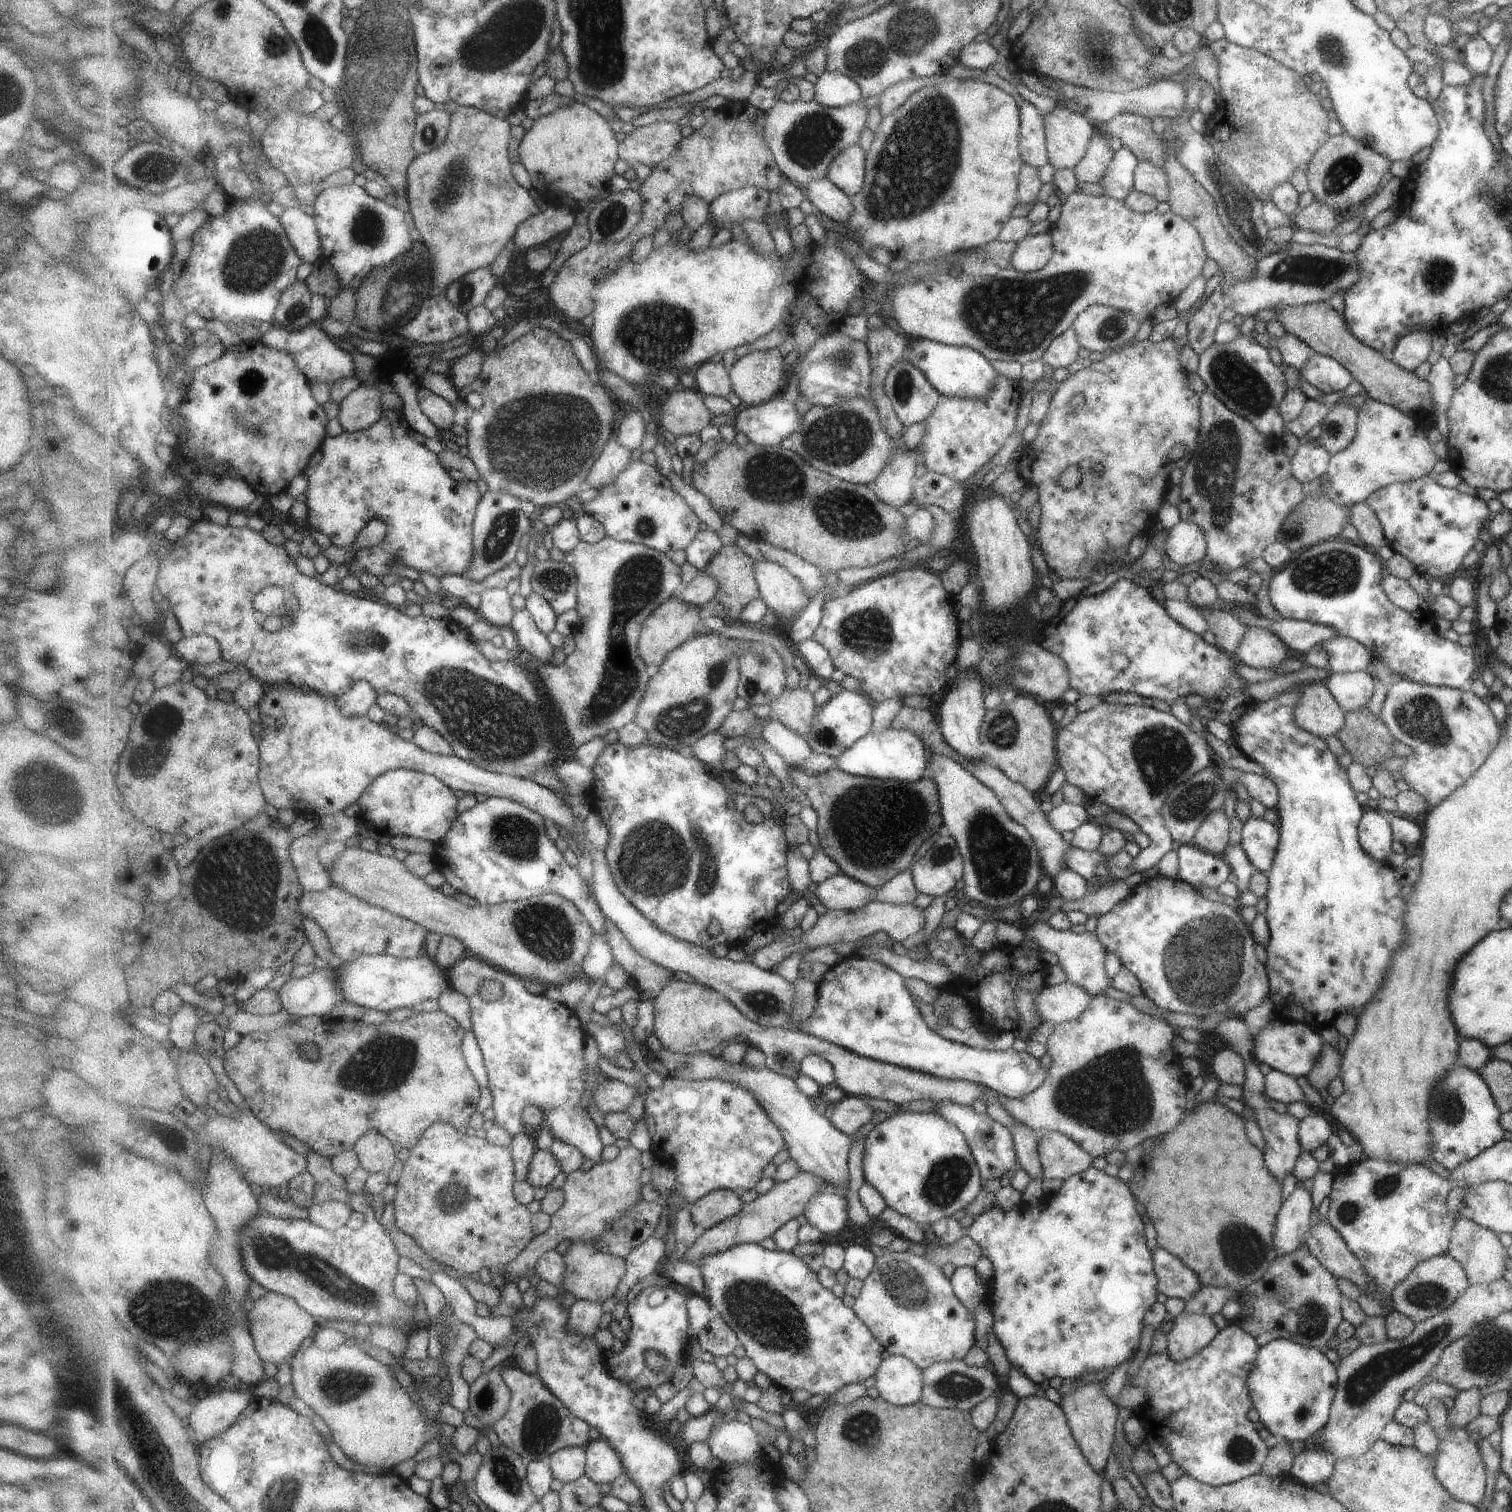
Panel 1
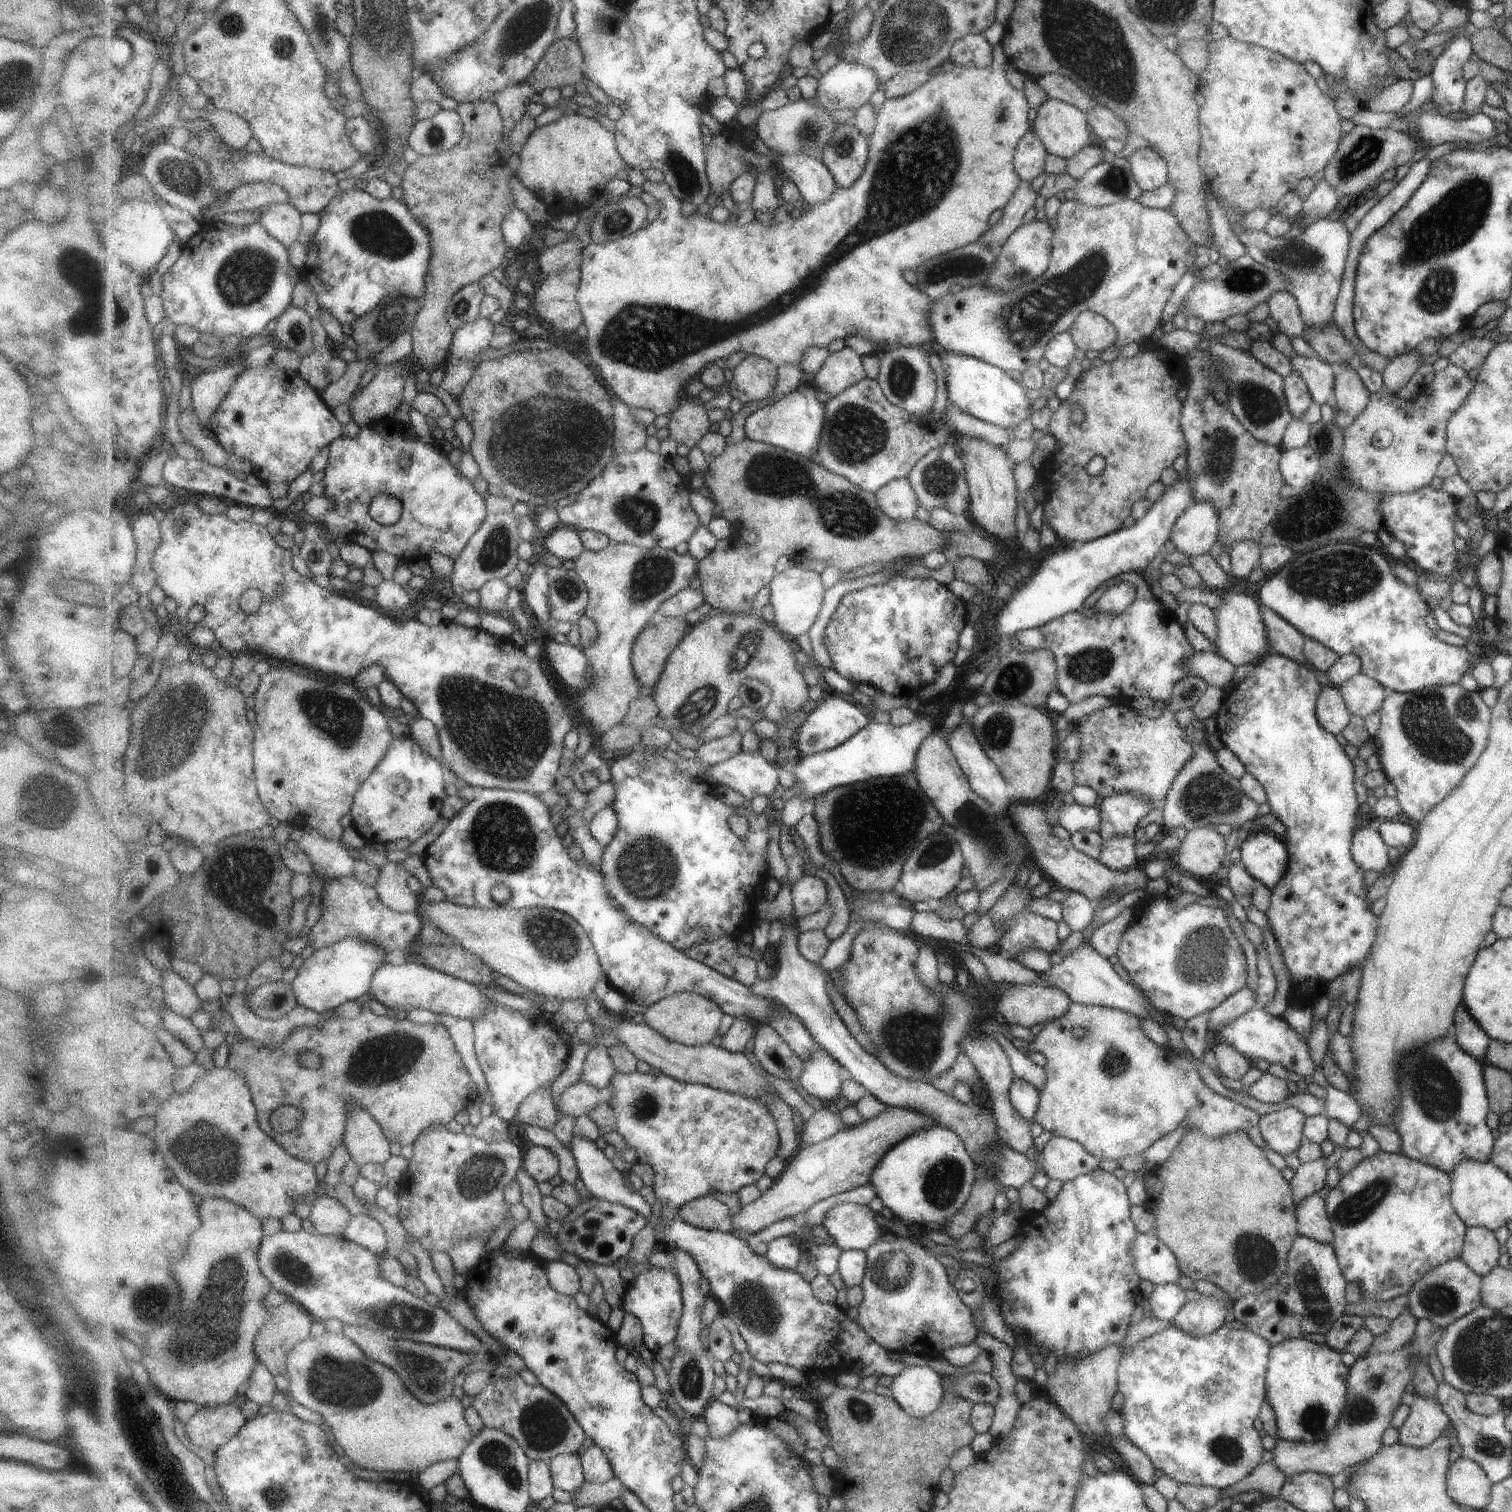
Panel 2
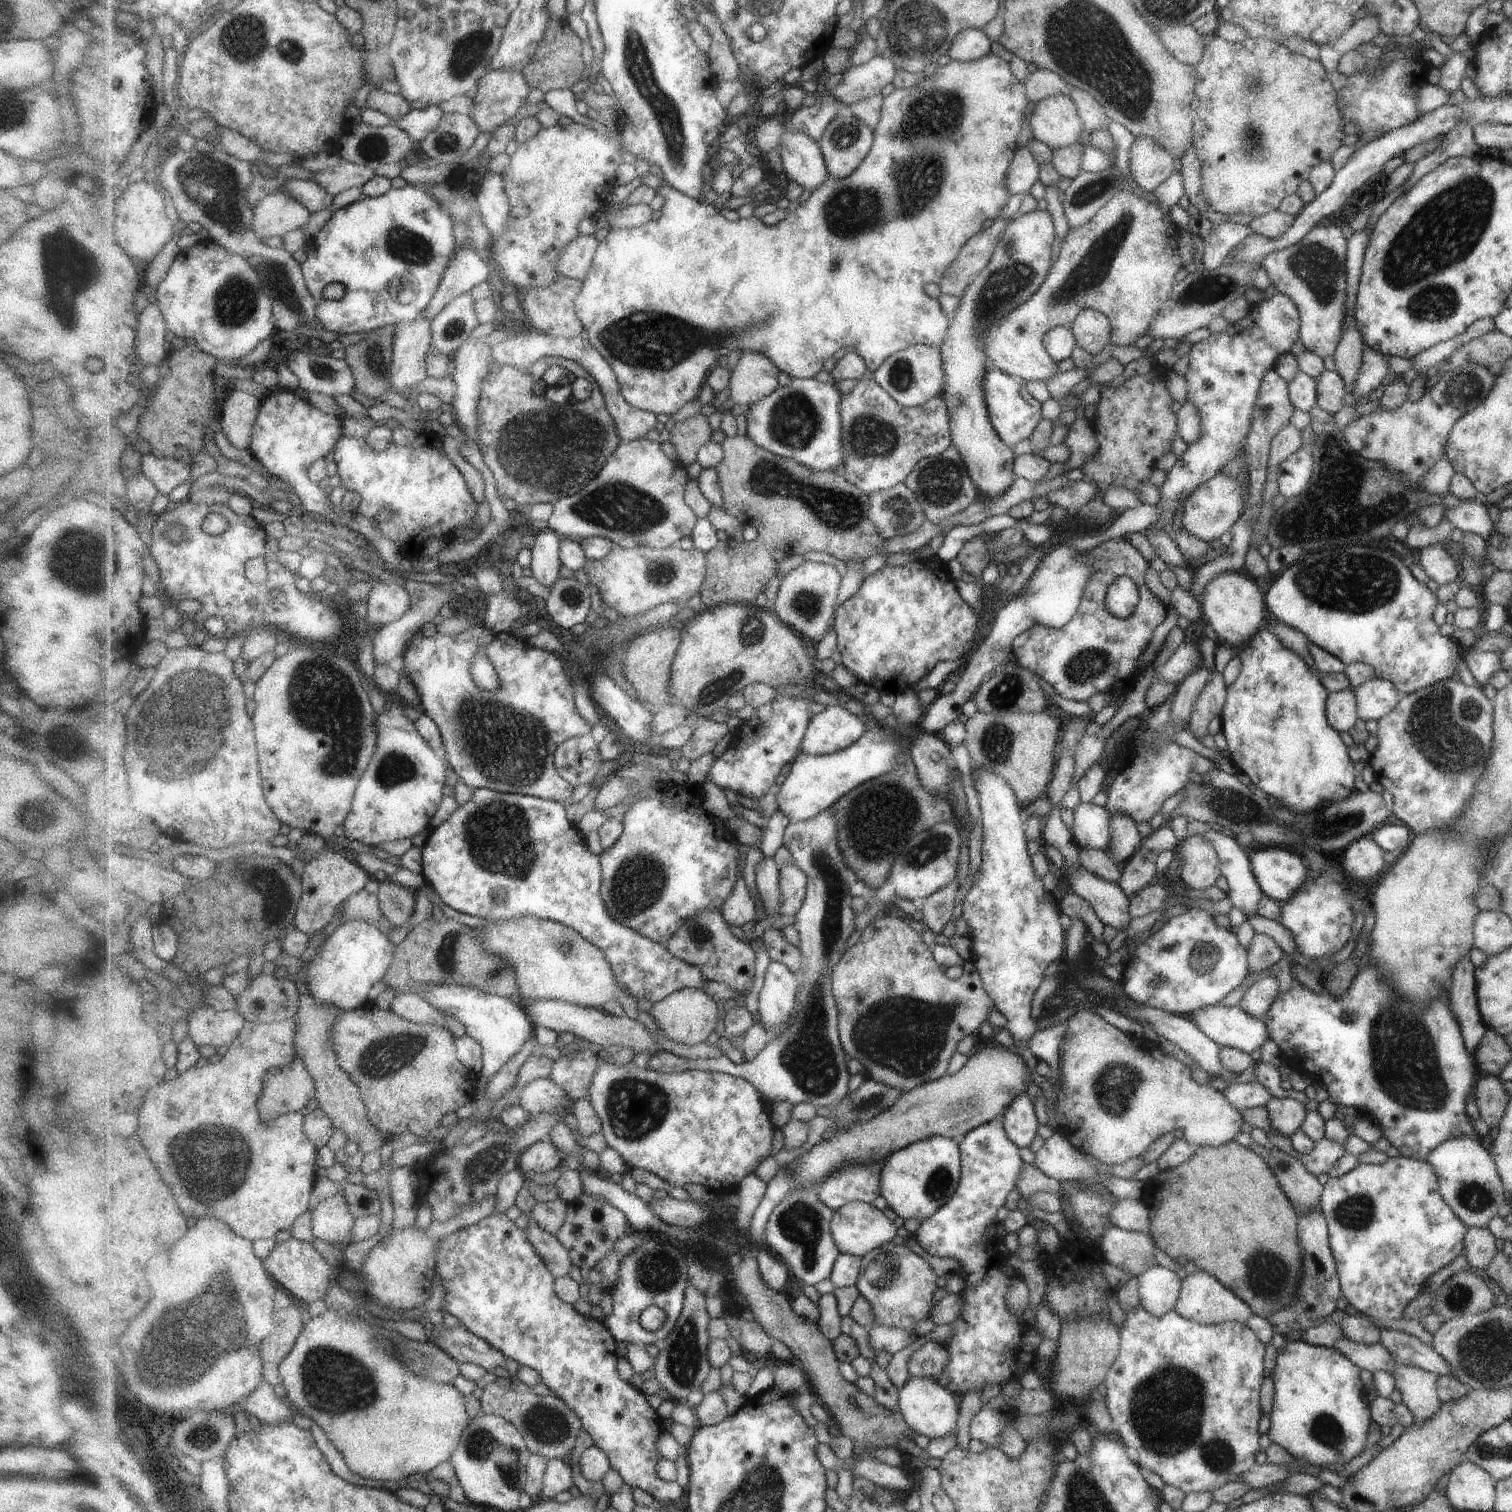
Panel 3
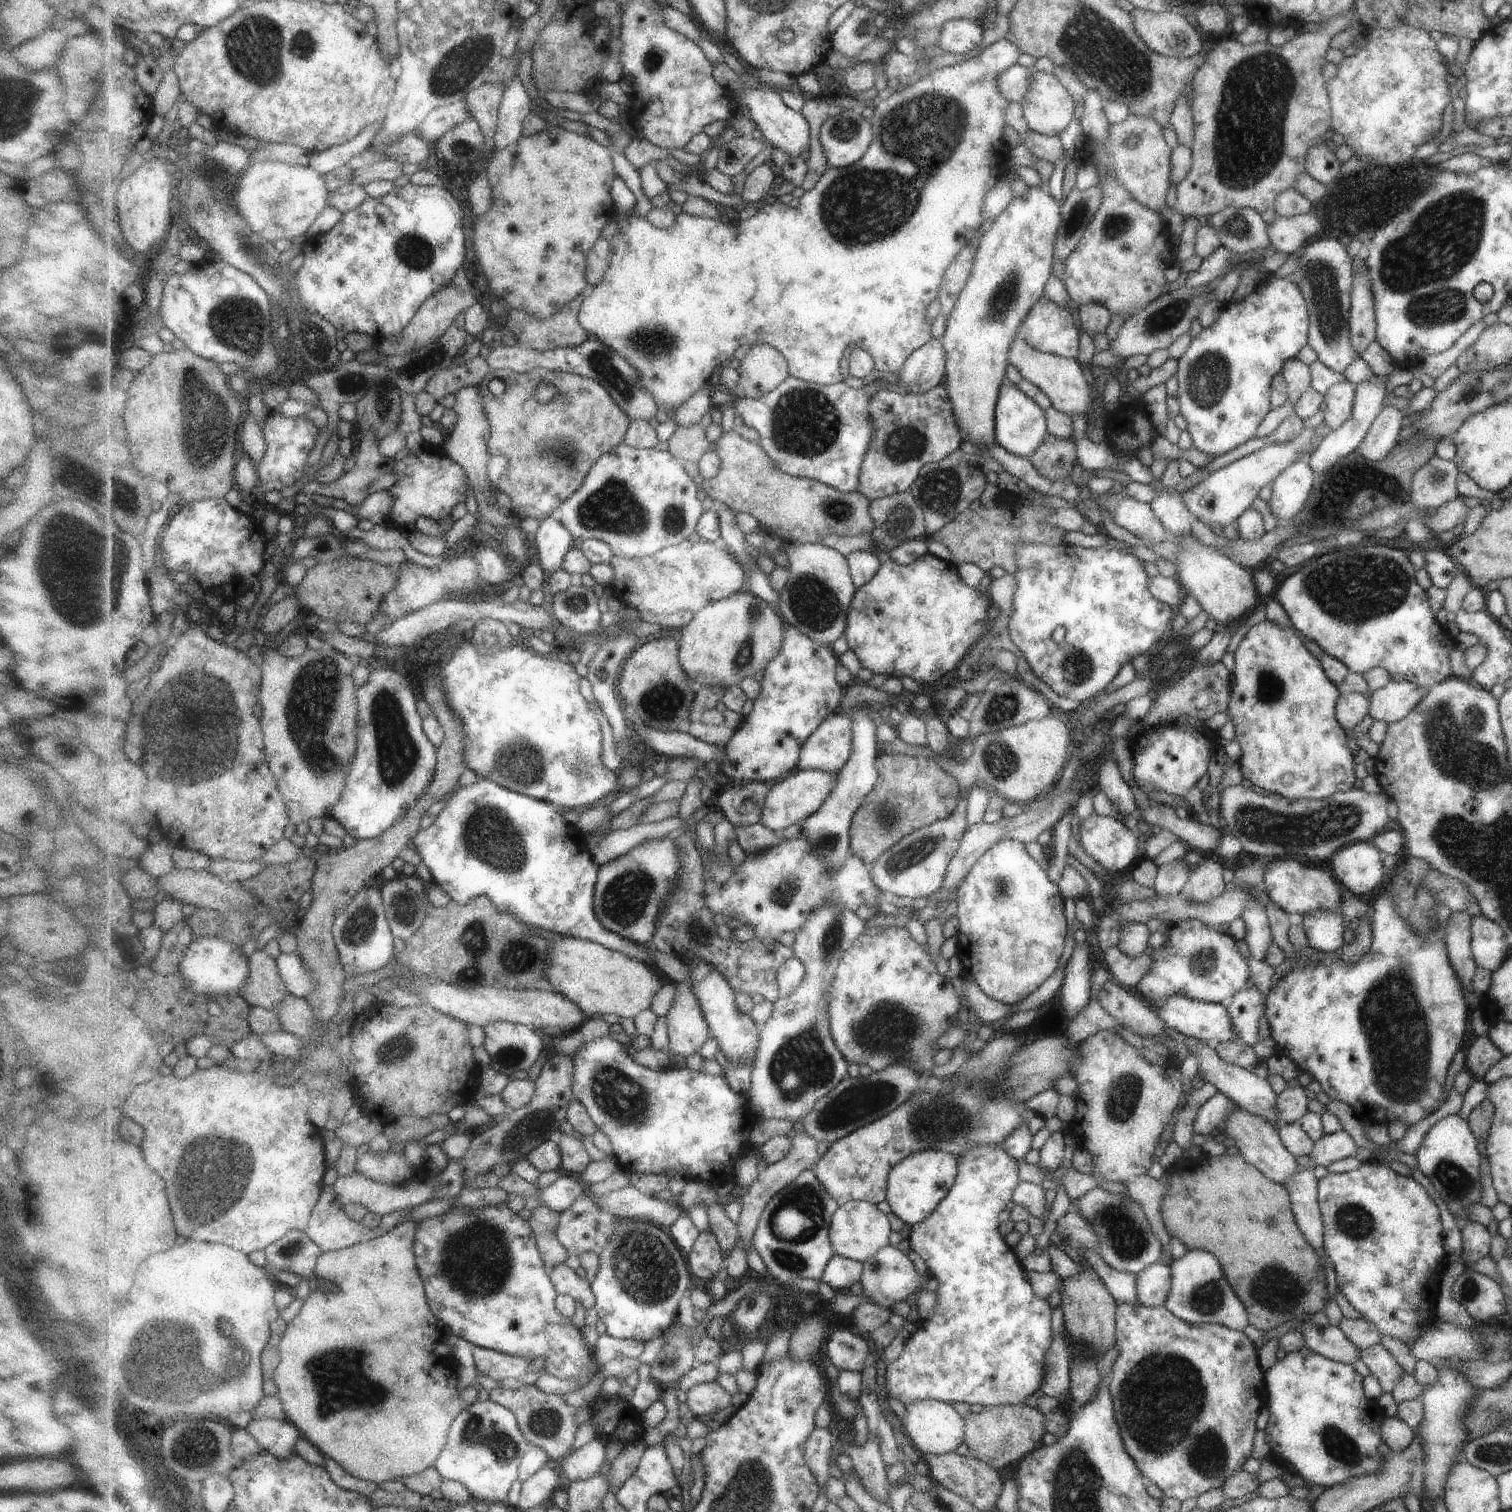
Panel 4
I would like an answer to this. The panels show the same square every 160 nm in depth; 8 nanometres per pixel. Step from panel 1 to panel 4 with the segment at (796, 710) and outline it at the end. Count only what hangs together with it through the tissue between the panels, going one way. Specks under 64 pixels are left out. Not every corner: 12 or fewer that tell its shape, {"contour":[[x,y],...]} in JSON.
{"contour":[[741,589],[682,627],[681,668],[699,685],[760,677],[783,616]]}

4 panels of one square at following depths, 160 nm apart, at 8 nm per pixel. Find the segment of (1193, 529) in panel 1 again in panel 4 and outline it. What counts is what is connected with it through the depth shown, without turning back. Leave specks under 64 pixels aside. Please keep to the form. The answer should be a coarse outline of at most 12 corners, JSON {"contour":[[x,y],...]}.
{"contour":[[1313,429],[1209,473],[1180,494],[1192,518],[1235,522],[1262,486],[1307,458]]}

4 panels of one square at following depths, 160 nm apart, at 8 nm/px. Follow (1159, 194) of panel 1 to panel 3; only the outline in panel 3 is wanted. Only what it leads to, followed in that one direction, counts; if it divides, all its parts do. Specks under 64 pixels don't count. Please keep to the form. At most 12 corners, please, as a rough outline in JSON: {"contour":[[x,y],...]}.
{"contour":[[1134,137],[1129,174],[1145,192],[1177,168],[1149,137]]}

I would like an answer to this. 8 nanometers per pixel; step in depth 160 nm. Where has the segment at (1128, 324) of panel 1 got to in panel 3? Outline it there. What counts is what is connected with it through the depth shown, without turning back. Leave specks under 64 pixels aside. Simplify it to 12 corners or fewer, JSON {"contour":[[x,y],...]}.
{"contour":[[1083,309],[1067,325],[1076,346],[1097,354],[1110,342],[1110,324]]}

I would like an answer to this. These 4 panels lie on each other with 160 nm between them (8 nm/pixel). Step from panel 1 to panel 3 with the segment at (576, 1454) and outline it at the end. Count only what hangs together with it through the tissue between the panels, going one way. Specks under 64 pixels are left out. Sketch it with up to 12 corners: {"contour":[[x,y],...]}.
{"contour":[[551,1459],[541,1499],[575,1486],[568,1459]]}

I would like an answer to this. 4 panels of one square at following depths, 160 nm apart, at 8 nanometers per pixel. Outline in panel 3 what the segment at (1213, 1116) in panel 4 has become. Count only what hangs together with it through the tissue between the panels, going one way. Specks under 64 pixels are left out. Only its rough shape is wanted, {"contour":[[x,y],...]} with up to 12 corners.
{"contour":[[1257,1081],[1230,1083],[1223,1098],[1238,1111],[1272,1097]]}

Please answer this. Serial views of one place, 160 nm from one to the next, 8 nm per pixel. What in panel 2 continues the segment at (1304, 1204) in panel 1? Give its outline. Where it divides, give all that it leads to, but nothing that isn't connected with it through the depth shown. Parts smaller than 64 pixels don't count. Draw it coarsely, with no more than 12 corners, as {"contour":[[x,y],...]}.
{"contour":[[1324,1159],[1301,1163],[1290,1184],[1294,1208],[1321,1190]]}

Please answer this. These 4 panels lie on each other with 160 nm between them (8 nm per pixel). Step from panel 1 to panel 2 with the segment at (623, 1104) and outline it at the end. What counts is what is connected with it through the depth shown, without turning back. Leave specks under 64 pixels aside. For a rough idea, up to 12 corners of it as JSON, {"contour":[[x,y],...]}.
{"contour":[[579,1082],[553,1097],[560,1114],[580,1117],[599,1105],[599,1089]]}

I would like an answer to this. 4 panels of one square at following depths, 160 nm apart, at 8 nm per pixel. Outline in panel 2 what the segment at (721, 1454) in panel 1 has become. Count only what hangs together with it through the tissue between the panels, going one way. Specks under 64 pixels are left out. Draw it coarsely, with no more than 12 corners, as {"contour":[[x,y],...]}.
{"contour":[[717,1400],[701,1419],[725,1438],[742,1426],[737,1409]]}

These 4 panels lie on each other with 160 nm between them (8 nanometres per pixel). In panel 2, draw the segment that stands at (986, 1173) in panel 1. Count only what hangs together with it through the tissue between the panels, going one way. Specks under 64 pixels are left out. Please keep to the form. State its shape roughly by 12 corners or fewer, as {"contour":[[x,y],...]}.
{"contour":[[784,922],[775,976],[755,996],[785,1006],[867,1090],[953,1129],[1002,1186],[1035,1170],[995,1113],[889,1070],[851,1034],[819,963]]}

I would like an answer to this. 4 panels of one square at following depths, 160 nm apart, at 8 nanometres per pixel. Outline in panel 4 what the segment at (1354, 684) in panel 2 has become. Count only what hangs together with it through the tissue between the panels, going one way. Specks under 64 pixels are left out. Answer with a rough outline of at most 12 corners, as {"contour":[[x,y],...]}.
{"contour":[[1387,681],[1368,694],[1367,715],[1395,722],[1427,689]]}

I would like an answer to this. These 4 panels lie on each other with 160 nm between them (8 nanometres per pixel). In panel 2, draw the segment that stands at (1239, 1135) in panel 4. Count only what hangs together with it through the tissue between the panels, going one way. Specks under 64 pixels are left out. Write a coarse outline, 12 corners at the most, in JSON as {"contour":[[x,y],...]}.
{"contour":[[1309,1195],[1294,1208],[1296,1234],[1330,1245],[1324,1200]]}

